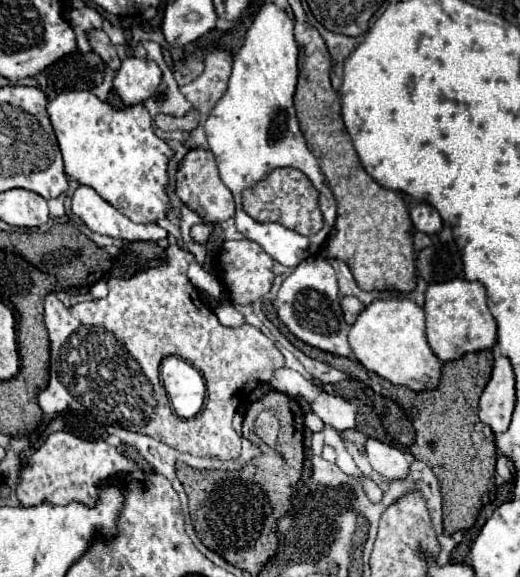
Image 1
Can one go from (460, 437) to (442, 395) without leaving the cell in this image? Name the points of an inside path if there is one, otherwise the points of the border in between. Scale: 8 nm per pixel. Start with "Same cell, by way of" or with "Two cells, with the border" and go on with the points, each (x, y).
Same cell, by way of (453, 415)

